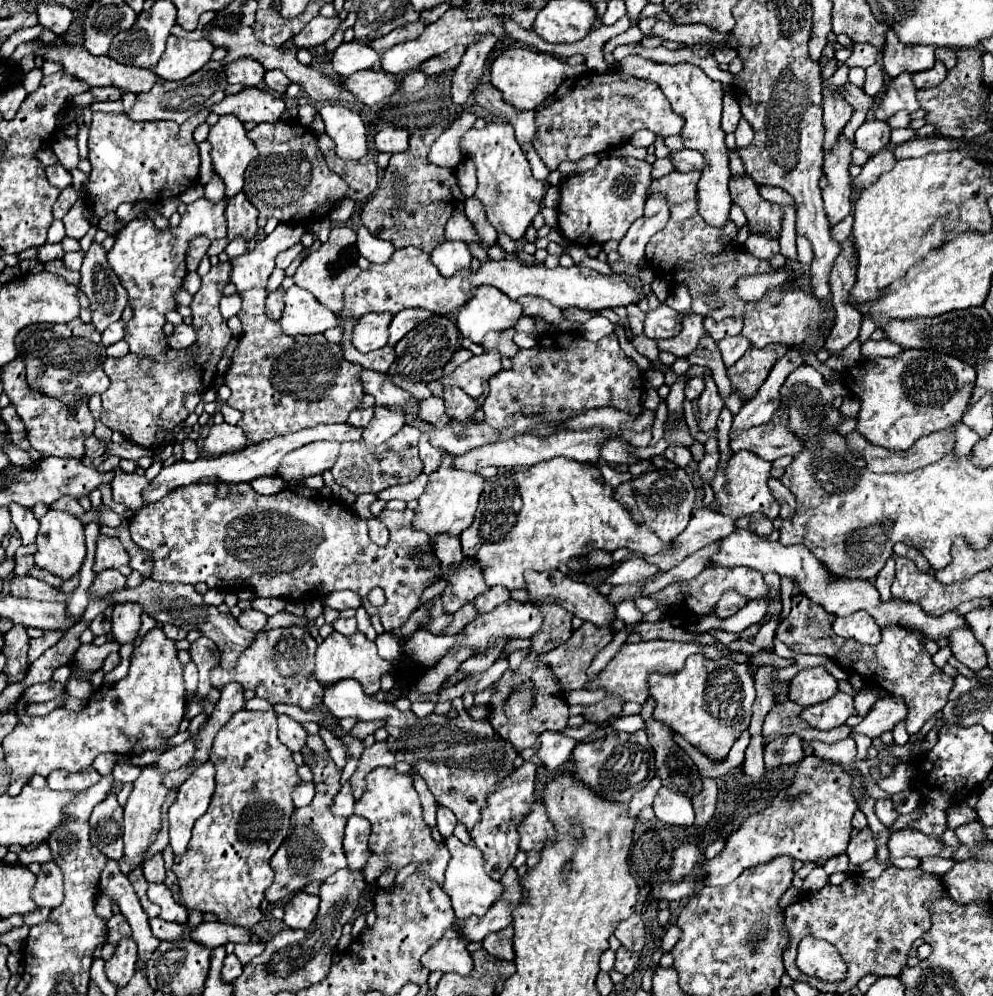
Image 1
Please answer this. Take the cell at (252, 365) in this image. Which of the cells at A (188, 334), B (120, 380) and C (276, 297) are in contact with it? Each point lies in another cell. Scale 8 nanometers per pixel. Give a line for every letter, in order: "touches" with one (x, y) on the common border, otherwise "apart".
A: apart
B: touches (230, 271)
C: touches (266, 311)

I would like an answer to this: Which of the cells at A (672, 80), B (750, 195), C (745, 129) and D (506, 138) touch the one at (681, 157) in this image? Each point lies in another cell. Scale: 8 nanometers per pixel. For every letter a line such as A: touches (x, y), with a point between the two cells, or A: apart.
A: touches (701, 155)
B: apart
C: apart
D: apart

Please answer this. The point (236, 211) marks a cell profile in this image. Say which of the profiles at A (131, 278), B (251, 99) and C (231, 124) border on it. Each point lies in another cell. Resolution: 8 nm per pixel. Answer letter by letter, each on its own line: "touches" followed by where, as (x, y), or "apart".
A: touches (225, 217)
B: apart
C: touches (234, 195)

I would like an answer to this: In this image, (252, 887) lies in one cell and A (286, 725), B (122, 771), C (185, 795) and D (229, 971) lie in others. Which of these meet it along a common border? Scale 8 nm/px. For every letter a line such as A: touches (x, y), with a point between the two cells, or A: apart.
A: touches (278, 736)
B: apart
C: touches (206, 809)
D: apart

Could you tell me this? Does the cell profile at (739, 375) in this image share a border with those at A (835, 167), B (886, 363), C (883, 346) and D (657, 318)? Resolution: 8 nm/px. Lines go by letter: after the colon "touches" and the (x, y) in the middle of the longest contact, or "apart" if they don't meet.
A: apart
B: apart
C: apart
D: apart

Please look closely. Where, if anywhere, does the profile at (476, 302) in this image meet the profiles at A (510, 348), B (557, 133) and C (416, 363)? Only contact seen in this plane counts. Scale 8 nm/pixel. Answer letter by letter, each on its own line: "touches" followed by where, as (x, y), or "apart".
A: touches (496, 332)
B: apart
C: touches (458, 330)

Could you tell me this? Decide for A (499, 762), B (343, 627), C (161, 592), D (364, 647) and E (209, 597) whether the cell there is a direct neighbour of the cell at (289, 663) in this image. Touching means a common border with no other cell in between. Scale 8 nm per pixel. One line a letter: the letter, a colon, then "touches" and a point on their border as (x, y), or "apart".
A: touches (322, 697)
B: apart
C: touches (238, 655)
D: touches (314, 667)
E: apart

